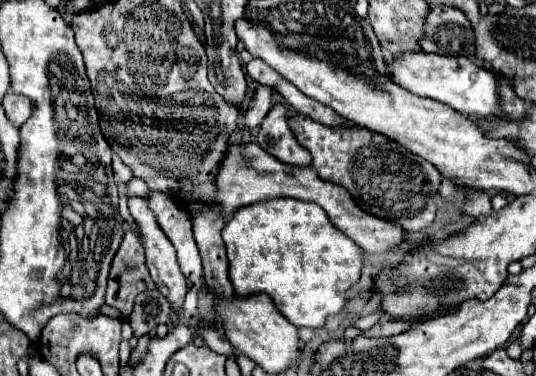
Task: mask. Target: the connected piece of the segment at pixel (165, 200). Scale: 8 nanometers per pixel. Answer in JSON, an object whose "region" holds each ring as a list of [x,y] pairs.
{"region":[[[152,193],[148,197],[148,203],[150,203],[150,209],[154,211],[162,231],[176,247],[178,263],[180,263],[180,269],[184,271],[184,277],[192,283],[196,283],[196,281],[202,283],[202,261],[200,261],[198,249],[194,243],[188,211],[180,203],[172,201],[170,197],[166,197],[162,193]]]}

